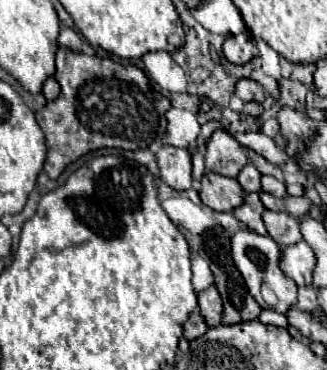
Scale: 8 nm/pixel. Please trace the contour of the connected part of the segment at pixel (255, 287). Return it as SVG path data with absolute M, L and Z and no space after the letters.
M237 230L233 234L233 238L231 238L233 260L235 260L237 268L239 268L239 272L243 274L251 296L259 302L261 308L269 308L267 302L261 296L261 286L271 288L279 298L279 304L275 306L275 310L285 314L291 306L297 304L297 288L295 288L293 280L287 280L287 276L283 276L283 270L279 268L279 252L281 252L281 248L279 248L279 244L273 242L271 236L261 236L257 232L253 232L253 230Z

